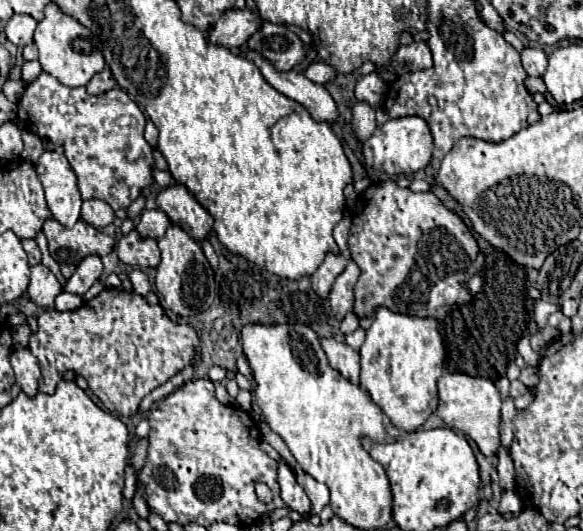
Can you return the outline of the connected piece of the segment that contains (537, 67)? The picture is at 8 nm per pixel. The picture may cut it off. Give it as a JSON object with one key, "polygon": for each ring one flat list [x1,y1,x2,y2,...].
{"polygon":[[528,46,522,50,522,66,528,72,528,76,542,76,546,70,546,64,548,64,548,60,546,60,546,54,542,48]]}

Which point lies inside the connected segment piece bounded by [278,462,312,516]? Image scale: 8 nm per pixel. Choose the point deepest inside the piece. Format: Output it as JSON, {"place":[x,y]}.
{"place":[294,497]}

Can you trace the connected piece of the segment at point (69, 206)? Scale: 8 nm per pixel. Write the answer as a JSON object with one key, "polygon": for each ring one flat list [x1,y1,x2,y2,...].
{"polygon":[[46,150,36,162,38,178,46,192,46,202,52,216,66,228,72,228,80,218,80,190,76,174,72,172,64,154]]}

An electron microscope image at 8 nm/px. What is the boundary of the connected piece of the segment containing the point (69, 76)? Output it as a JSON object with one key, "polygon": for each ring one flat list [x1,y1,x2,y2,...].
{"polygon":[[56,4,46,6,46,16,44,16,44,20,38,22,38,28,34,34,34,44,38,46,38,52,40,52,42,70,52,74,64,86,70,86,70,88,86,86,88,80,94,74,102,72,106,66,100,42,98,42,98,46,94,46,94,42,92,42,92,32,86,26,78,24,78,20,74,20,72,16,66,16]]}

